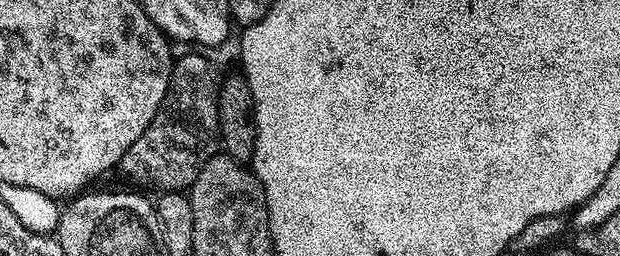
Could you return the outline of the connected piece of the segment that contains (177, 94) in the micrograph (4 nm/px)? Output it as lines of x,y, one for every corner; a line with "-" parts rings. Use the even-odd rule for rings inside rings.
207,54
184,55
175,60
172,65
172,76
166,97
146,133
126,149
119,161
119,170
140,181
152,181
163,192
183,192
191,188
192,182
198,177
200,166
212,158
218,151
220,138
220,85
221,76
216,76
216,67
207,59

